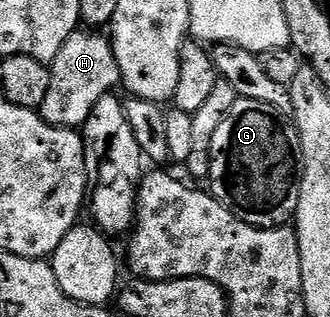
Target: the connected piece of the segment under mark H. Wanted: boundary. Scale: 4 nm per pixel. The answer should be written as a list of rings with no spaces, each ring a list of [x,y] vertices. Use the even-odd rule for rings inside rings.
[[[77,29],[50,64],[50,89],[46,93],[46,101],[42,101],[38,109],[40,116],[50,125],[83,128],[94,105],[98,105],[100,98],[115,88],[112,86],[120,83],[120,70],[112,44],[100,35],[103,34],[92,29]]]

